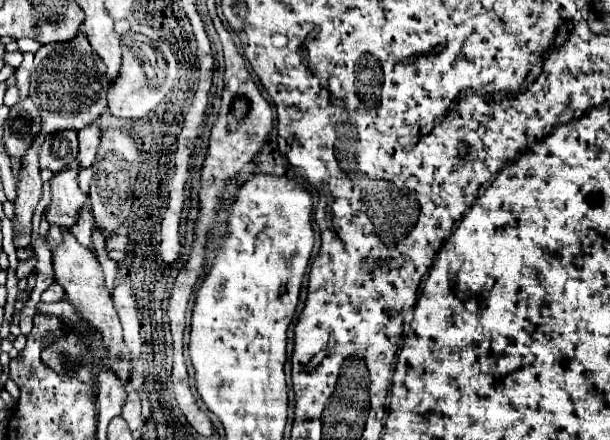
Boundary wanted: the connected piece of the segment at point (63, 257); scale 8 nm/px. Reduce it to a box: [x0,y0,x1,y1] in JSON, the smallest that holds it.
[54,229,130,383]

